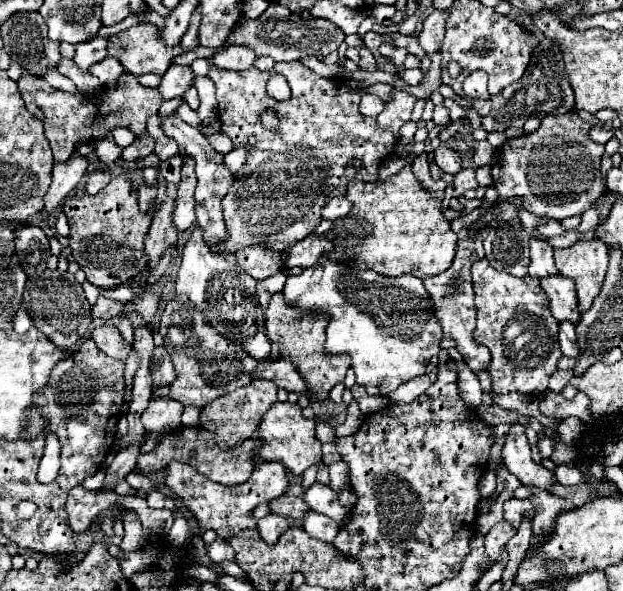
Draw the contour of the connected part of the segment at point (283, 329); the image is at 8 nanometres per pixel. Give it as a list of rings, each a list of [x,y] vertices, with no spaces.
[[[276,292],[270,298],[270,304],[266,308],[266,336],[272,344],[280,348],[280,358],[294,364],[298,374],[304,378],[308,386],[310,400],[326,400],[334,384],[342,382],[346,376],[346,370],[350,368],[348,356],[332,356],[328,358],[324,354],[324,330],[326,330],[326,316],[314,314],[314,312],[300,312],[290,306],[286,306],[282,292]]]

